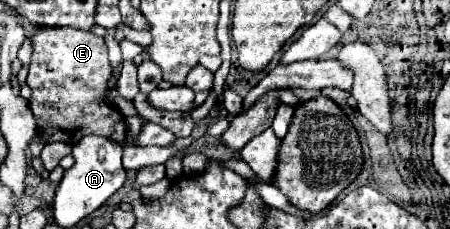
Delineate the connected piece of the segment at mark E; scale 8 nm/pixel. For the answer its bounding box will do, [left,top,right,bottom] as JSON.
[28,28,126,146]

